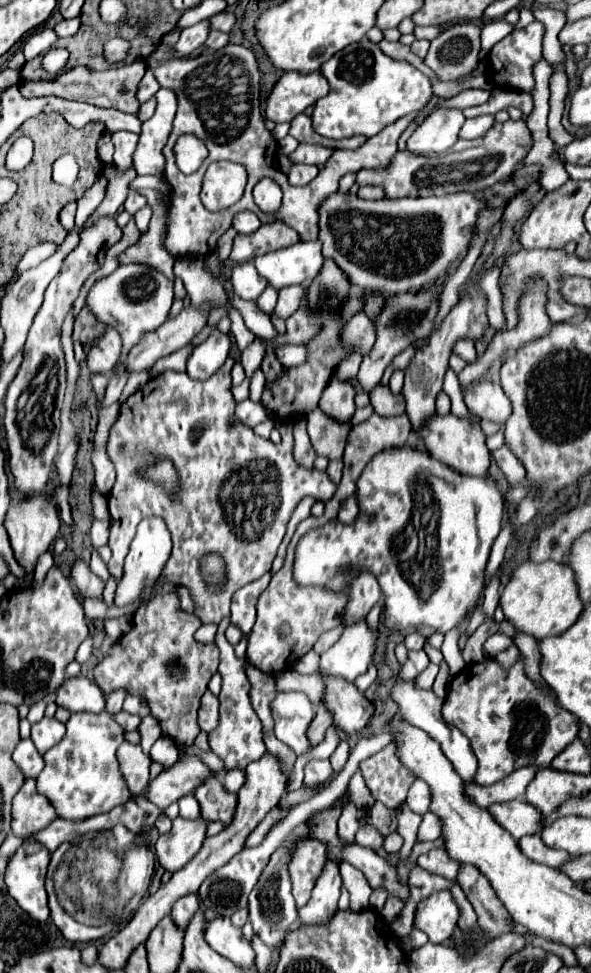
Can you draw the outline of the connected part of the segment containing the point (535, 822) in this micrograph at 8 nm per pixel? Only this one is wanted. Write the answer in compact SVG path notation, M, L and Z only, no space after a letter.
M524 799L492 803L488 809L492 809L492 817L496 817L496 821L500 821L500 825L504 825L514 839L538 833L542 829L540 811L528 805Z

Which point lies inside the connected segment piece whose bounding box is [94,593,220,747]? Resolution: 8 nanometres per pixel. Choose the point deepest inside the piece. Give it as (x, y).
(158, 660)

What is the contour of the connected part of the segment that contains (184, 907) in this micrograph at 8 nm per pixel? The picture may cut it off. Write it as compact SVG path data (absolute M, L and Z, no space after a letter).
M190 893L190 895L180 897L180 899L176 901L176 905L172 905L172 913L170 913L172 919L174 919L174 923L176 923L180 929L186 929L188 921L192 919L192 915L194 915L196 909L198 909L198 905L200 905L198 893Z

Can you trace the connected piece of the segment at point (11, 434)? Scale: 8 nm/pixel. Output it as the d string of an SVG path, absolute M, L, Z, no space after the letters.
M100 217L92 229L80 233L80 245L64 259L60 273L52 279L44 293L44 303L34 317L32 329L24 345L24 361L8 387L6 393L6 415L4 431L8 443L8 465L14 475L12 495L32 497L46 489L46 483L54 471L54 459L58 455L58 433L60 433L60 413L66 393L66 361L60 343L62 323L72 309L84 281L96 273L106 259L106 251L118 243L122 229L116 225L114 217Z

